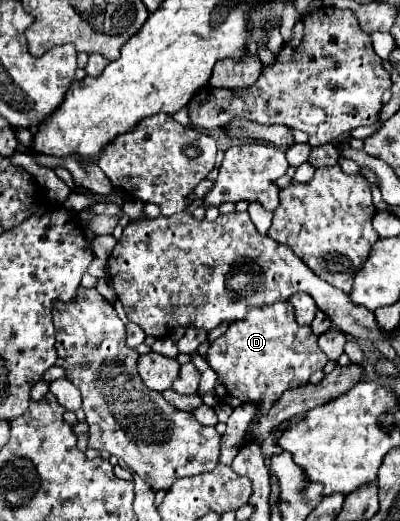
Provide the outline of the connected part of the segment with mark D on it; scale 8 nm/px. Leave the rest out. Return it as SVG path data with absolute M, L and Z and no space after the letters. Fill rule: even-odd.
M277 302L277 304L271 304L271 306L253 306L251 310L247 310L247 318L245 318L245 320L241 320L241 322L231 322L229 328L227 328L227 332L225 332L223 336L219 336L219 338L209 346L209 350L207 350L207 362L209 362L209 366L217 372L217 386L215 386L217 398L219 398L221 402L233 406L233 408L239 406L239 404L243 404L243 402L257 402L257 412L255 412L257 418L259 418L259 414L267 414L267 410L281 398L281 394L283 394L285 390L291 390L291 388L301 386L301 384L307 384L309 378L311 378L311 374L313 374L315 370L321 370L321 368L327 364L327 360L329 360L327 354L323 354L323 350L319 350L317 336L313 334L311 326L299 326L299 324L295 322L295 310L291 310L291 304L289 304L289 302Z

